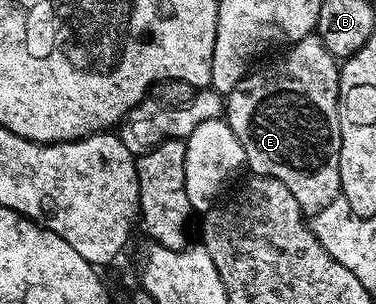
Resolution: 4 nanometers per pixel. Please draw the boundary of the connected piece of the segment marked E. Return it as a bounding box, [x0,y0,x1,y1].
[224,34,342,214]

